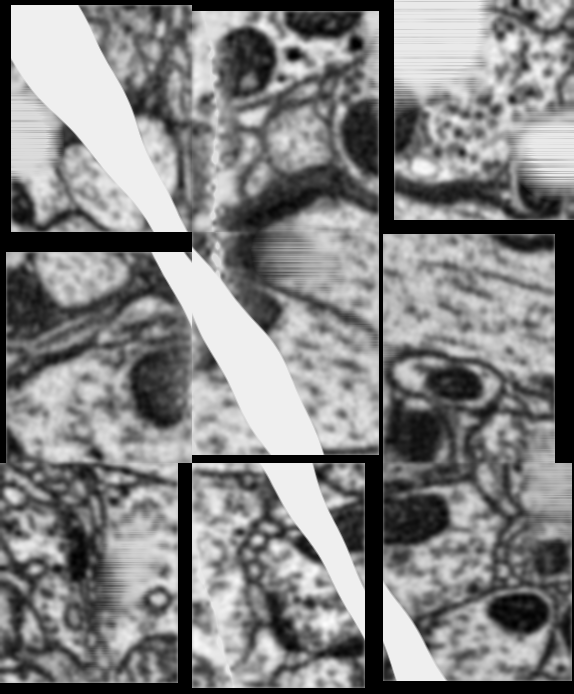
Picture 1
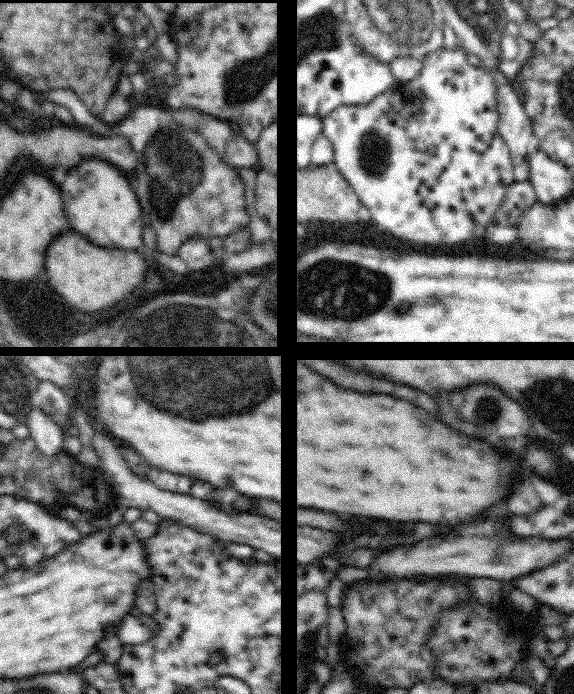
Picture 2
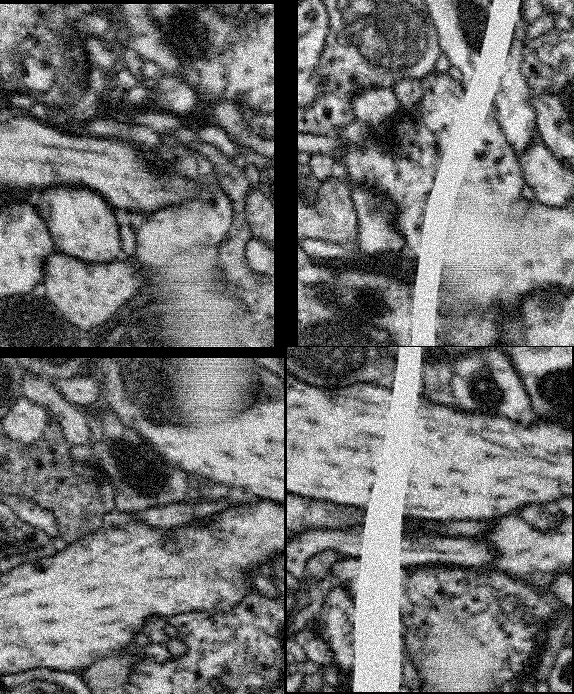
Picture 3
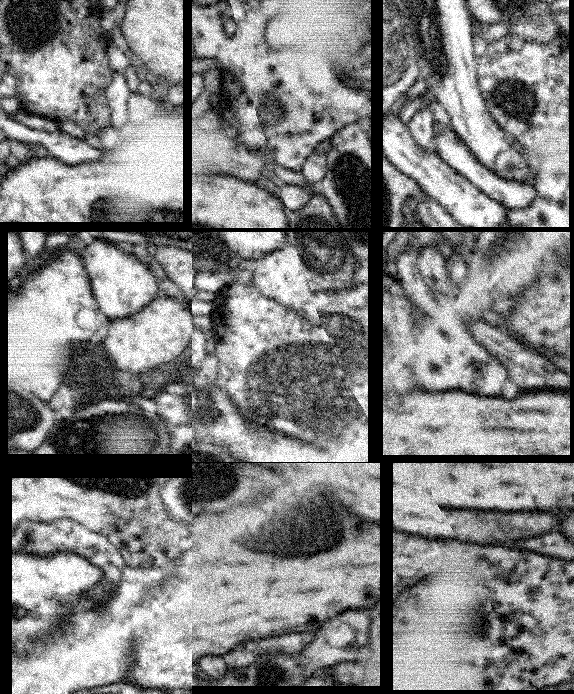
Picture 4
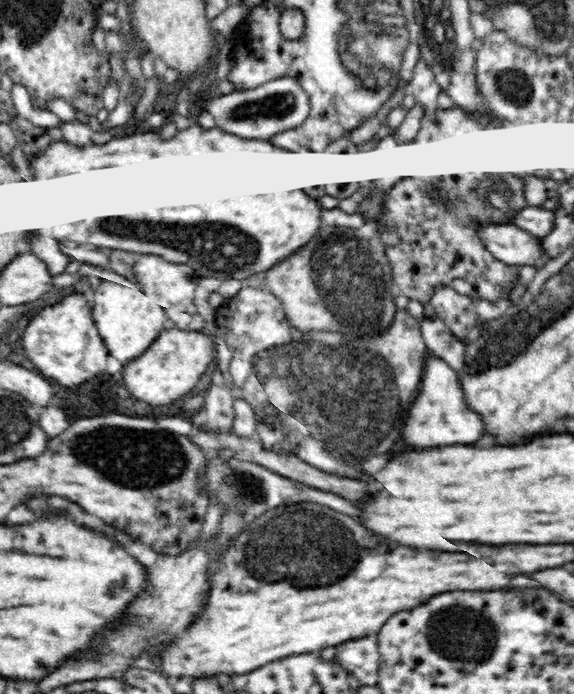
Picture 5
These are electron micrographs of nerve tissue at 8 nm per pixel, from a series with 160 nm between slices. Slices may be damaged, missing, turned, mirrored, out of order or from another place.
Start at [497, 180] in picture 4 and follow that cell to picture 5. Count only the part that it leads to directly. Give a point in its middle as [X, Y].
[538, 221]

